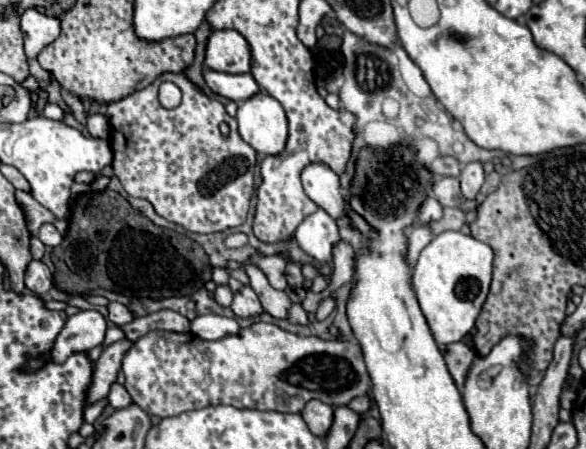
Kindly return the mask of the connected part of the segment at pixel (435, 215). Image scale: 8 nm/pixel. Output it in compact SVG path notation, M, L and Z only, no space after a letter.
M429 197L423 205L421 205L421 211L419 211L419 219L429 223L429 221L439 221L443 217L443 207L441 203L435 199L435 197Z

